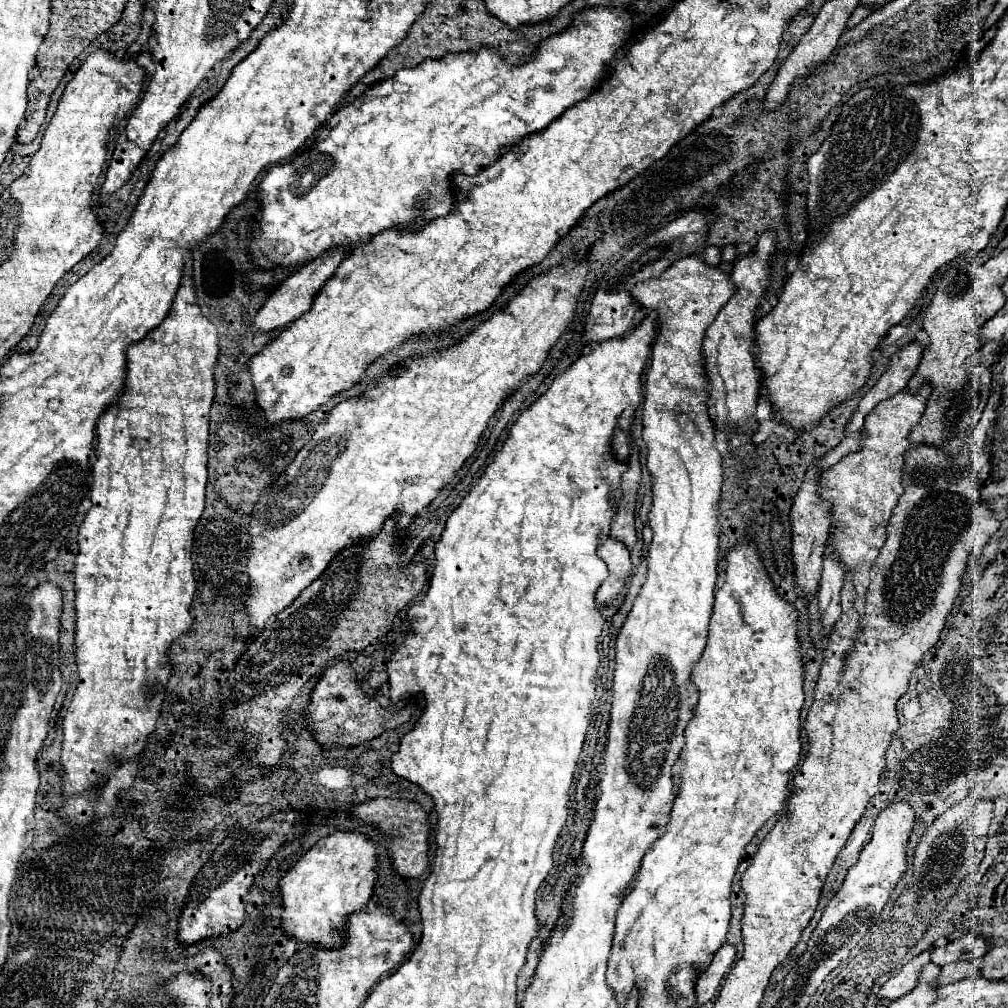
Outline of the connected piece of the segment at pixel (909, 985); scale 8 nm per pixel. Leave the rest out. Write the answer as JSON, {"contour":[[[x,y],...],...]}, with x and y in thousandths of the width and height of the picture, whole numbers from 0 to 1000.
{"contour":[[[916,943],[914,947],[910,947],[908,951],[904,951],[888,969],[884,969],[872,983],[872,991],[882,991],[888,993],[896,987],[900,987],[902,983],[906,983],[906,979],[912,975],[912,967],[916,963],[916,959],[922,955],[922,943]]]}

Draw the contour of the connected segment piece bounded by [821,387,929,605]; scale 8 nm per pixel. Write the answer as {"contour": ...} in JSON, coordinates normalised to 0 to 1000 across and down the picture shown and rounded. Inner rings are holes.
{"contour":[[[914,384],[910,392],[902,392],[894,388],[880,396],[878,400],[870,402],[868,408],[858,418],[860,436],[856,443],[836,453],[830,461],[822,463],[816,469],[814,491],[824,497],[824,517],[826,521],[834,523],[834,529],[828,533],[828,543],[832,553],[840,564],[846,566],[846,580],[850,584],[850,598],[858,598],[858,586],[862,582],[862,564],[864,559],[870,555],[872,545],[880,533],[880,521],[884,507],[890,495],[896,491],[894,481],[894,467],[896,467],[896,449],[902,445],[900,432],[904,424],[910,422],[918,408],[918,400],[922,396],[922,384]]]}

